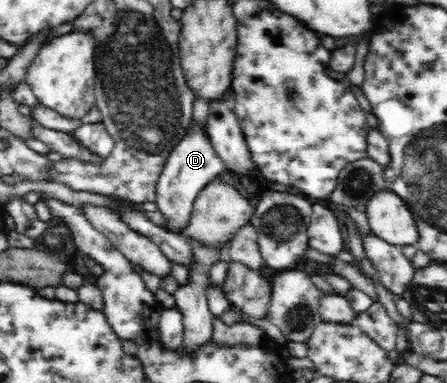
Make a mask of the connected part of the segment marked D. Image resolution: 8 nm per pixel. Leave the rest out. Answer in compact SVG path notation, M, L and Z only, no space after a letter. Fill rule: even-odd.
M194 120L192 126L187 128L176 146L172 148L172 152L169 152L168 160L166 160L160 180L158 180L155 202L158 205L158 211L169 223L169 226L164 228L172 233L184 231L192 216L193 200L196 200L200 190L204 188L204 184L210 184L214 176L220 175L220 172L225 170L223 160L217 156L217 150L212 145L209 134L206 134L200 128L200 124Z

